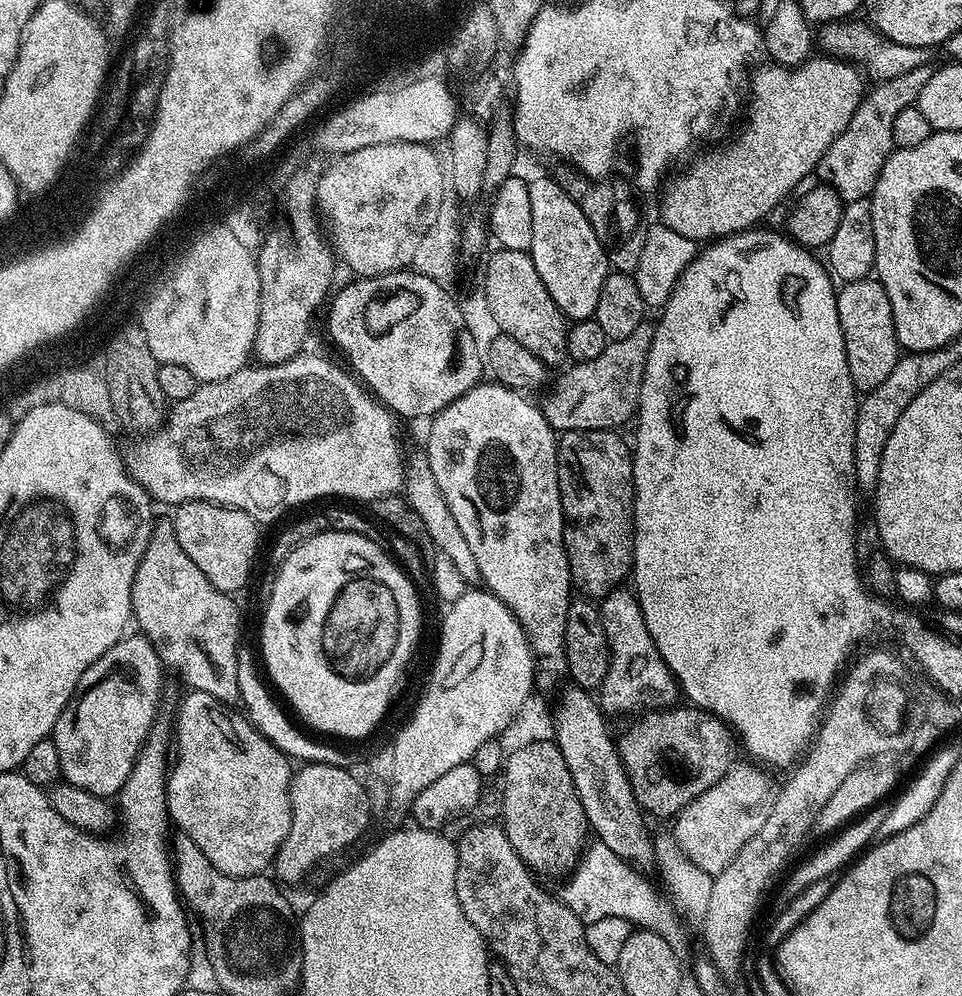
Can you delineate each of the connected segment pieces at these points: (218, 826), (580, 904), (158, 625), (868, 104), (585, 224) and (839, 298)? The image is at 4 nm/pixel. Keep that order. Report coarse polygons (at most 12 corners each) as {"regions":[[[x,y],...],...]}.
{"regions":[[[189,691],[168,815],[227,876],[290,834],[293,765]],[[593,839],[558,896],[584,925],[675,937],[675,910]],[[171,519],[134,574],[132,615],[152,636],[206,636],[209,578]],[[929,62],[865,91],[815,175],[846,202],[869,199]],[[528,180],[534,270],[569,321],[593,319],[605,241],[565,185]],[[879,280],[841,283],[850,378],[874,391],[902,355]]]}

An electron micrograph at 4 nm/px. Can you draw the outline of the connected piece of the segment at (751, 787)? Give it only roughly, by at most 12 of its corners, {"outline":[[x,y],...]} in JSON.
{"outline":[[733,763],[674,817],[682,854],[712,877],[774,810],[777,781]]}

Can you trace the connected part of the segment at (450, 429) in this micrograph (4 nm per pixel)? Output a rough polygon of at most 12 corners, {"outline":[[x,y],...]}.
{"outline":[[475,384],[431,417],[428,465],[483,587],[565,683],[557,433]]}

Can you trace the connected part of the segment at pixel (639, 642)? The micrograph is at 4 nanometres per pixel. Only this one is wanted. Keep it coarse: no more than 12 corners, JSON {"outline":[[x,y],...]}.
{"outline":[[635,591],[598,607],[610,653],[598,703],[609,717],[675,705],[677,682]]}

